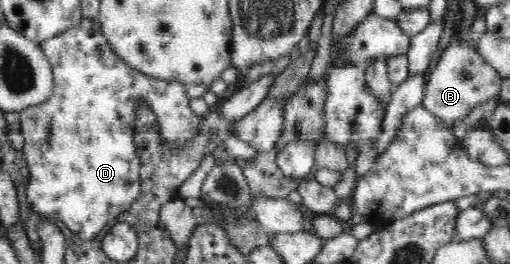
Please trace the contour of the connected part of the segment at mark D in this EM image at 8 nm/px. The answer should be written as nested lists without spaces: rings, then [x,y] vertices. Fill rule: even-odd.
[[[81,17],[81,23],[71,30],[67,31],[61,36],[53,37],[51,40],[47,40],[41,43],[42,53],[44,53],[45,58],[48,59],[50,63],[51,70],[53,72],[53,93],[52,97],[48,102],[41,103],[39,106],[30,108],[29,110],[24,110],[20,114],[20,133],[25,138],[22,152],[24,153],[24,158],[28,161],[29,166],[29,182],[26,185],[26,203],[30,207],[30,211],[39,215],[39,218],[57,219],[57,221],[63,221],[65,225],[78,237],[88,241],[95,238],[95,235],[115,217],[125,214],[125,211],[129,210],[129,207],[133,206],[133,203],[140,197],[141,193],[141,180],[140,180],[140,161],[137,155],[137,150],[134,142],[134,125],[136,122],[135,108],[137,102],[147,102],[149,108],[153,110],[155,116],[158,119],[158,129],[159,136],[164,138],[167,142],[173,142],[173,146],[182,147],[185,143],[188,143],[195,137],[200,131],[200,117],[194,112],[191,112],[189,108],[189,98],[185,92],[185,87],[182,83],[176,82],[165,82],[162,79],[152,79],[152,77],[146,77],[140,73],[140,71],[134,71],[132,67],[126,65],[124,61],[114,51],[112,47],[109,46],[109,42],[103,32],[101,32],[101,24],[99,24],[98,19],[85,19]]]

